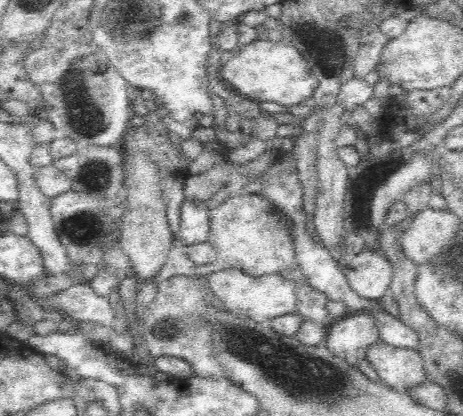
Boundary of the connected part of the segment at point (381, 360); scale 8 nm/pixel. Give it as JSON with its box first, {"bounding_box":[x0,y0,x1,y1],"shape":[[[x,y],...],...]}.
{"bounding_box":[366,340,427,393],"shape":[[[379,340],[367,349],[366,359],[377,371],[381,383],[401,393],[427,379],[419,351],[411,348],[397,348]]]}

